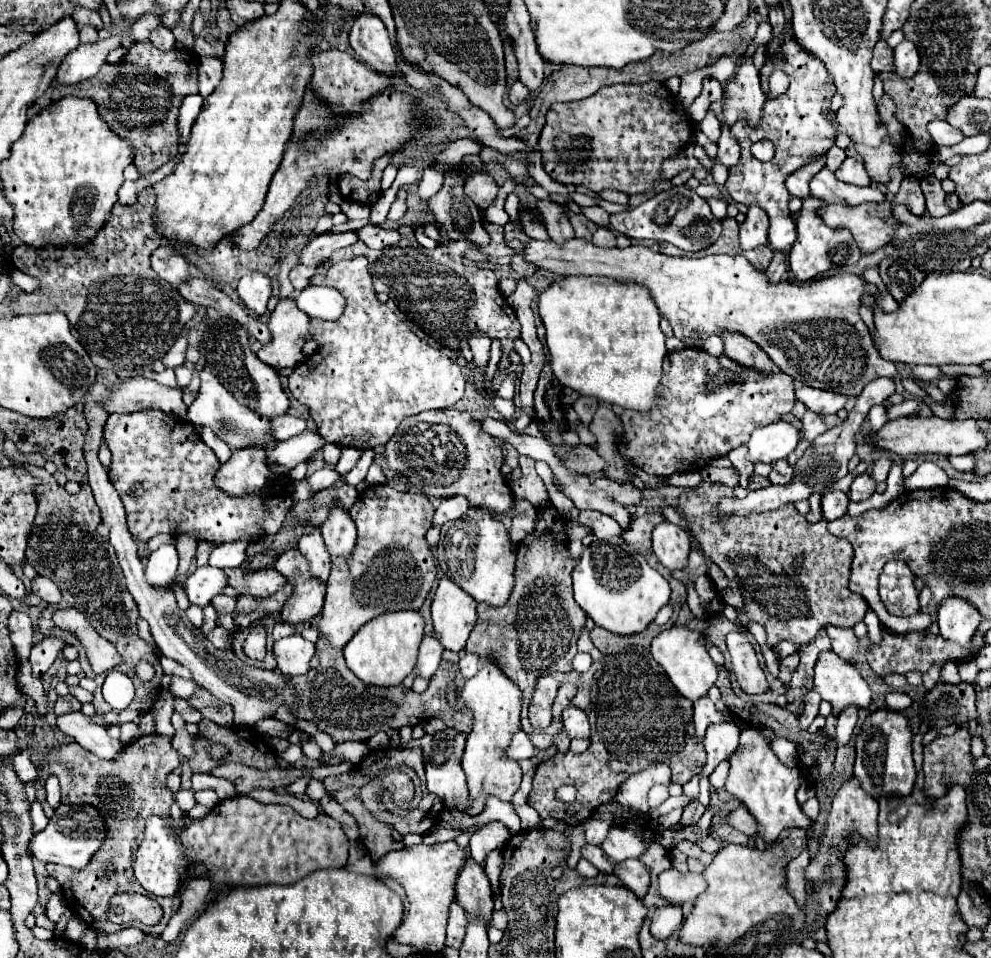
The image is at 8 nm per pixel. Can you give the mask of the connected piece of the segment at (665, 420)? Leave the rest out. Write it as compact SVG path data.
M682 349L668 353L664 359L664 373L658 391L658 405L650 411L628 411L612 407L622 423L622 439L618 443L620 455L638 465L650 475L670 477L680 471L700 471L712 459L728 455L734 447L746 443L754 429L778 421L784 413L790 413L796 403L792 377L784 371L776 371L772 377L764 379L754 369L744 369L736 361L724 357L712 357L702 349Z

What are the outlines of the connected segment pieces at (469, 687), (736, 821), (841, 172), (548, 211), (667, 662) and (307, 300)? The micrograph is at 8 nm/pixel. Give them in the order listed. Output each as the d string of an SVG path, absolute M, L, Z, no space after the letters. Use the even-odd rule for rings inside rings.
M484 659L482 669L472 679L468 679L466 685L462 687L460 699L474 713L474 727L472 727L472 733L468 735L466 751L462 757L462 769L468 777L468 801L452 805L448 811L452 815L464 813L464 815L476 817L484 811L486 799L490 795L510 803L512 795L520 787L520 781L522 781L520 765L518 765L518 761L512 761L506 755L506 747L512 741L512 735L520 729L522 695L520 695L518 687L500 671L500 667L494 661ZM466 807L468 807L468 811L466 811Z
M740 805L736 811L732 811L732 815L728 817L728 823L746 835L756 835L758 831L758 823L752 817L752 813L746 809L746 805Z
M846 157L846 161L834 173L844 183L852 183L852 185L860 185L860 187L868 187L872 183L862 161L858 161L856 157Z
M536 199L536 209L544 217L544 225L548 229L550 239L556 243L564 243L574 237L574 229L566 217L566 209L560 203L554 203L552 199Z
M672 625L670 629L662 631L658 637L652 641L652 657L662 665L662 669L668 673L670 681L674 687L692 703L698 701L700 697L706 697L708 689L716 683L718 679L718 665L712 661L706 649L706 639L702 633L696 633L688 629L686 625Z
M310 285L304 291L296 293L296 303L308 317L316 317L322 321L336 321L346 307L346 299L334 287Z

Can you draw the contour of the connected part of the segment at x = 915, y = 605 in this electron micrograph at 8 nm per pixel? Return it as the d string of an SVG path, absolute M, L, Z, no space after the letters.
M888 561L880 573L880 599L888 613L910 617L920 611L920 591L914 585L914 575L904 561Z

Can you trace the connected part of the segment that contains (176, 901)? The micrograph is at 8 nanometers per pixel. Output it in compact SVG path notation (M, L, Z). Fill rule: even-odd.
M180 891L174 895L174 897L162 897L160 899L160 905L162 905L162 909L164 909L164 919L162 919L162 923L168 923L170 921L170 917L178 911L178 907L180 907Z

